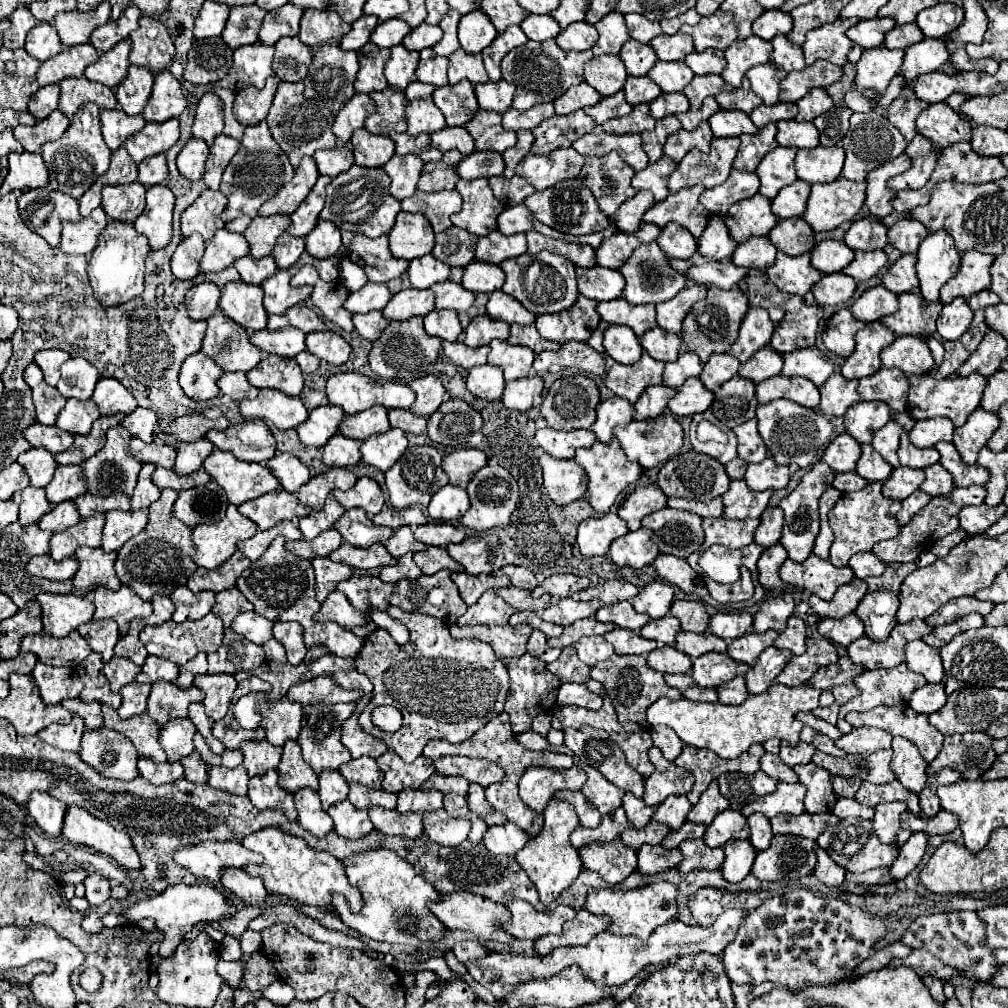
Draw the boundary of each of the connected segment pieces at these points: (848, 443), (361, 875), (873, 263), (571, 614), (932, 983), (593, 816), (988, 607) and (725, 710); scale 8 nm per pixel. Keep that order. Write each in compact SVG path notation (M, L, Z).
M839 434L825 450L823 462L833 472L855 472L857 460L861 456L861 444L849 434Z
M377 848L363 852L359 856L343 860L351 886L357 886L363 894L365 906L353 914L341 898L335 898L335 910L339 918L361 936L367 936L377 942L387 944L407 944L413 948L421 948L427 944L437 944L445 936L445 926L439 918L429 910L429 902L437 902L439 894L435 888L425 882L403 858L387 848Z
M857 250L855 258L849 266L843 268L843 274L851 276L855 282L865 282L873 278L887 264L887 254L883 250Z
M563 598L563 600L555 600L551 602L551 606L543 612L543 620L559 624L559 626L569 626L575 620L581 618L589 618L593 616L603 604L599 600L591 600L591 602L581 602L581 600L573 600L573 598Z
M925 976L925 978L923 978L923 982L925 982L925 986L929 988L929 992L931 992L931 996L935 998L935 1002L939 1002L939 1004L945 1004L943 982L941 982L939 978L935 978L935 976Z
M561 790L559 794L555 794L555 800L563 800L563 802L569 802L577 816L579 816L579 822L583 828L597 828L599 822L601 822L601 814L599 810L595 810L595 806L591 802L587 802L587 798L583 798L581 792L567 792L567 790Z
M963 596L963 598L955 598L951 602L947 602L945 606L941 606L925 622L931 628L937 628L937 626L943 626L943 624L951 624L951 622L955 622L955 620L959 620L959 618L971 614L971 612L979 612L981 616L987 616L991 610L993 610L991 602L981 602L973 596Z
M773 684L769 690L757 696L749 696L739 706L727 706L721 702L715 704L701 704L691 700L667 700L661 698L655 704L647 708L647 722L651 726L665 724L675 730L675 734L689 746L695 748L707 748L715 752L717 756L731 760L741 756L745 750L749 750L751 744L763 744L769 738L787 740L791 746L799 742L799 732L803 728L801 722L795 722L795 714L799 710L813 710L819 706L819 694L821 690L811 686L799 686L789 688L785 684Z

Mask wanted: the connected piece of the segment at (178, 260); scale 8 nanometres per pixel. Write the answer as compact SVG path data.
M199 234L183 238L171 258L171 270L179 280L193 280L199 274L199 260L205 250L205 240Z

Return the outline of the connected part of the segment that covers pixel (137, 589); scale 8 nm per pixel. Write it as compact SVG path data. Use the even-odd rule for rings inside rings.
M163 490L161 498L149 506L149 524L117 550L117 578L145 602L151 602L157 594L169 596L177 586L187 584L187 578L197 570L197 564L193 562L195 544L191 528L173 516L175 500L175 490Z

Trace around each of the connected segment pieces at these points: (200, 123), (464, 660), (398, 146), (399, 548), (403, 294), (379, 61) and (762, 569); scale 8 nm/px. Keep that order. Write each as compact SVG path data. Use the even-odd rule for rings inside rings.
M215 92L203 94L197 106L195 122L193 122L193 136L207 142L207 146L213 144L215 136L219 136L223 130L223 104Z
M389 606L389 614L409 628L411 642L419 644L419 650L413 654L401 652L397 642L383 628L377 628L365 638L355 666L375 684L373 698L359 716L359 726L367 734L385 740L403 762L413 762L423 754L429 740L439 738L451 744L465 742L491 718L503 712L509 674L505 664L491 652L491 646L479 640L453 640L449 628L429 614L405 612L397 606ZM373 702L387 702L401 710L403 724L397 732L379 730L371 722Z
M391 132L389 138L395 142L395 154L417 154L423 162L439 160L443 154L431 146L429 134L419 134L419 136L409 136L407 132Z
M403 526L403 528L399 528L399 530L385 542L385 548L393 554L393 558L401 558L401 556L407 554L407 552L421 552L421 550L425 550L427 546L423 546L421 542L417 542L417 540L413 538L413 530L411 530L411 528Z
M407 288L393 294L389 304L383 308L383 316L387 320L405 320L413 316L427 316L431 310L435 310L435 294L431 290Z
M369 42L357 54L359 54L361 68L359 68L359 74L355 80L355 92L371 94L371 92L383 90L387 86L387 80L383 76L383 68L389 60L389 50L381 50L373 42Z
M775 544L761 554L757 562L757 570L759 570L759 582L765 586L765 590L793 592L793 586L781 582L779 578L779 568L785 560L787 560L787 550L781 544Z

